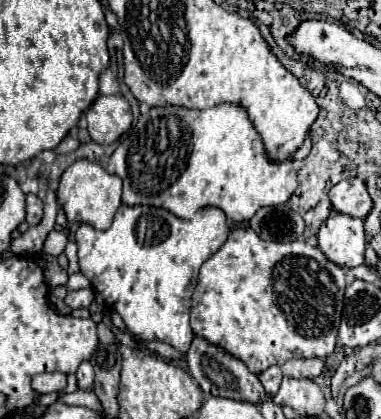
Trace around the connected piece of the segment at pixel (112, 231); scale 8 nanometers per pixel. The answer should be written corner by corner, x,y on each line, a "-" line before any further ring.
122,205
110,229
100,231
88,223
78,227
80,271
104,297
106,305
120,313
132,337
164,341
186,353
194,339
190,329
190,297
198,283
198,271
224,245
228,233
226,215
218,207
204,207
194,219
184,221
160,207

